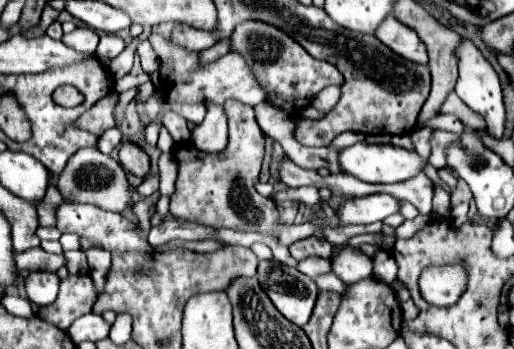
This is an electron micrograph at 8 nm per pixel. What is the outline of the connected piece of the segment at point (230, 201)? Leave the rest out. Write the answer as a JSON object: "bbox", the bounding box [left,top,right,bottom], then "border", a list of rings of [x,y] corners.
{"bbox":[170,101,318,245],"border":[[[226,101],[224,111],[228,117],[228,145],[220,153],[206,153],[196,149],[192,143],[180,143],[172,149],[172,157],[178,165],[176,193],[170,199],[170,215],[184,221],[196,221],[214,229],[230,227],[244,231],[272,233],[284,245],[292,245],[310,237],[318,227],[312,223],[302,225],[280,225],[278,211],[272,199],[262,197],[256,191],[256,181],[264,157],[264,133],[260,131],[254,109],[238,103]]]}

